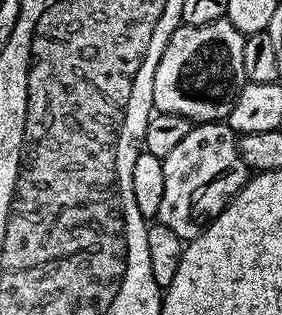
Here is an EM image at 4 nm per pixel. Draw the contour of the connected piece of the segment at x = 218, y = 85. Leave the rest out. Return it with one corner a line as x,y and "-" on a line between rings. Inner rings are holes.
227,18
215,21
211,25
179,25
171,33
167,45
163,49
163,57
159,57
159,65
155,69
153,82
153,109
157,113
175,113
179,117
187,117
190,124
215,123
228,120
231,109
235,105
235,97
247,82
243,73
243,45
246,36
231,25

